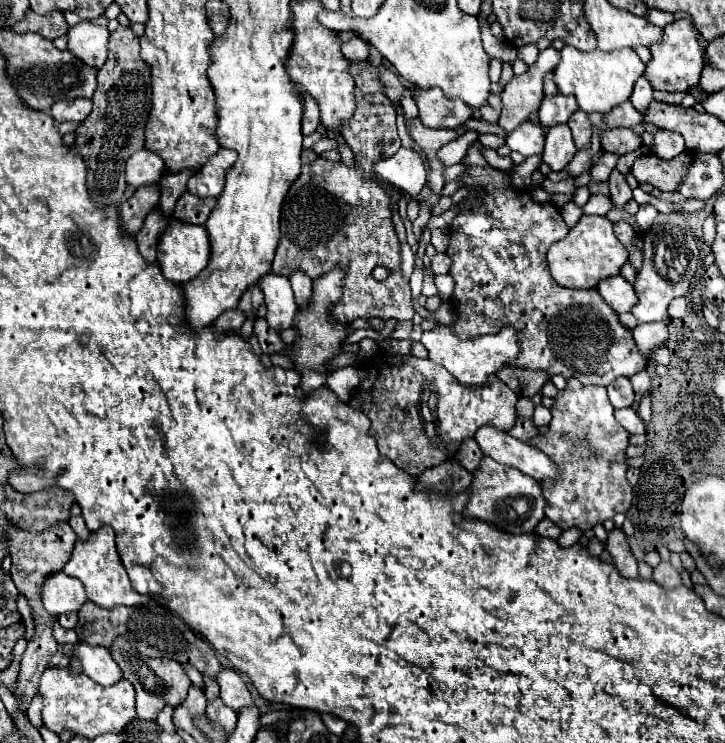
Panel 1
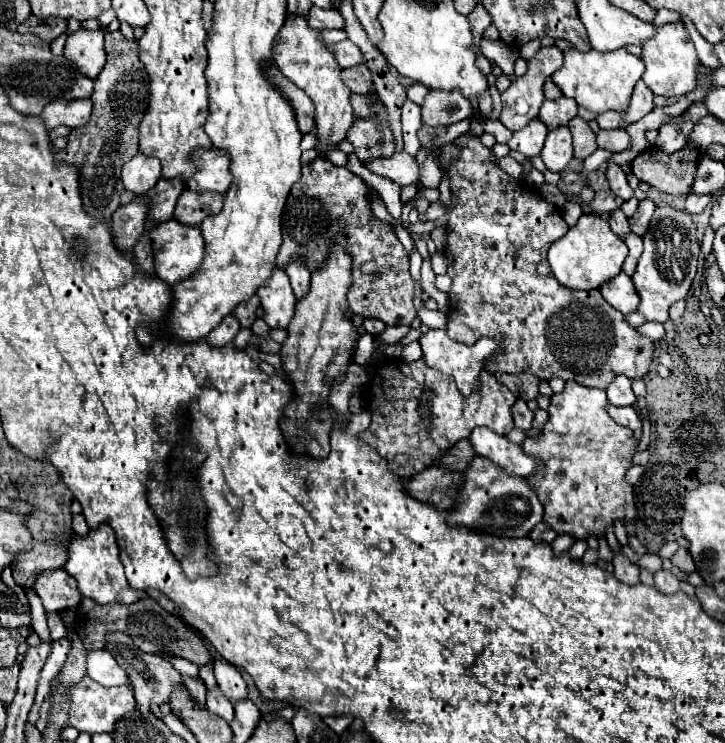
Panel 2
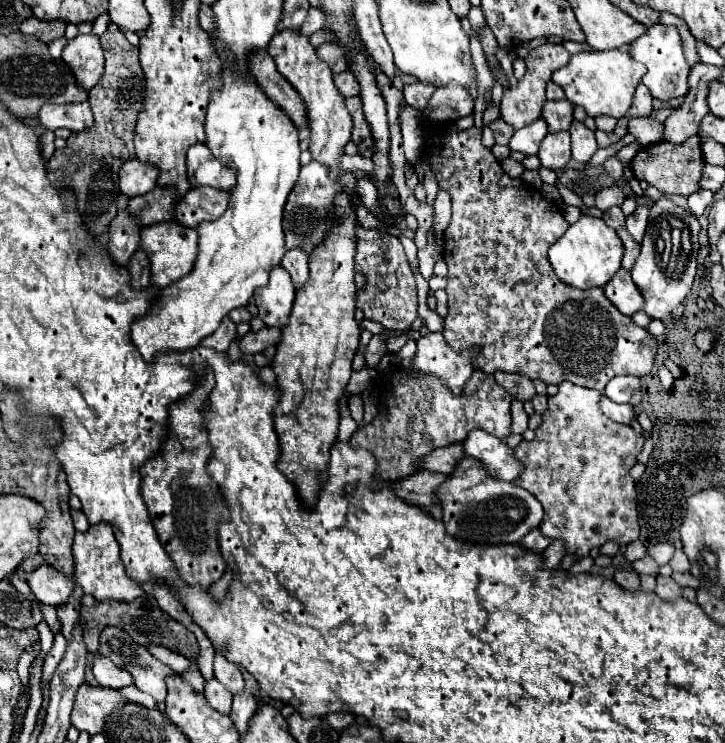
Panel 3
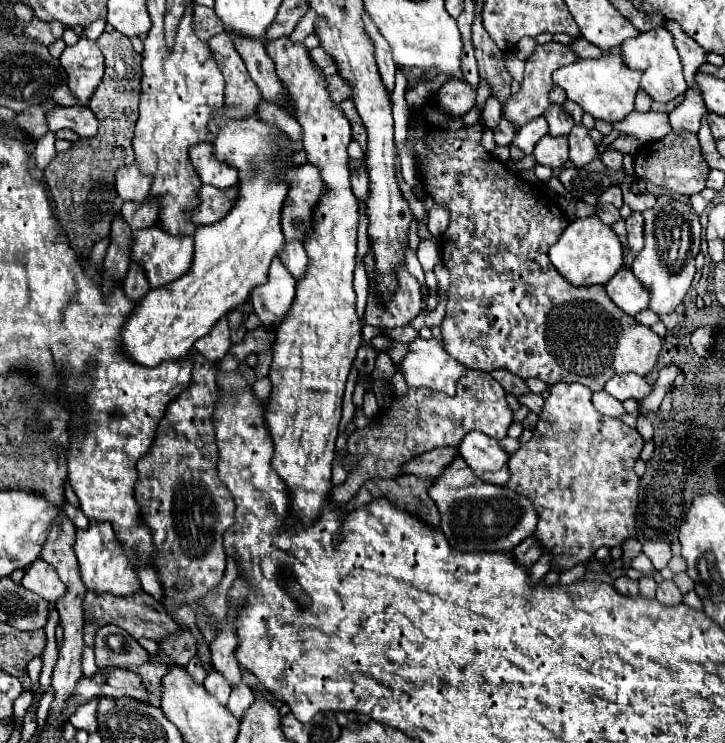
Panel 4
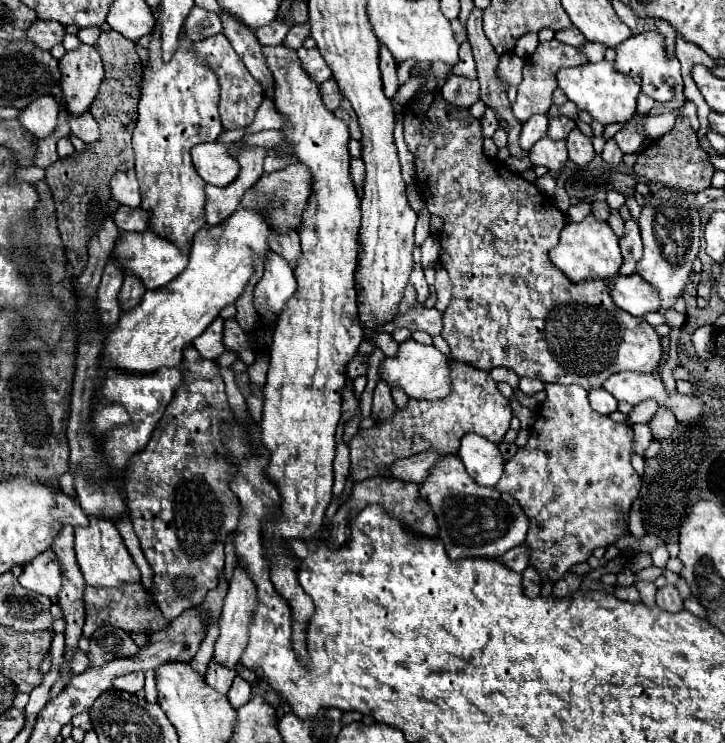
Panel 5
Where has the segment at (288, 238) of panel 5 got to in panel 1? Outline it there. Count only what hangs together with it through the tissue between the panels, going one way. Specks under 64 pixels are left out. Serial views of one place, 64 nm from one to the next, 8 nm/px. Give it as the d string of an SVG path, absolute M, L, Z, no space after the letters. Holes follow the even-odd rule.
M298 270L292 272L288 278L292 282L296 304L298 306L306 306L308 300L310 300L310 296L312 296L312 280L304 272L298 272Z

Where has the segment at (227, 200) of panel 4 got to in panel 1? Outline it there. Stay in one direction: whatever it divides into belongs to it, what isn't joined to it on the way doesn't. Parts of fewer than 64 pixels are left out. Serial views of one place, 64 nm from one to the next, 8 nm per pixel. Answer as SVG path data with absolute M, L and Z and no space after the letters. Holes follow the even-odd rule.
M184 192L176 202L172 218L188 224L204 224L204 220L210 216L214 206L216 198L198 198L190 192Z

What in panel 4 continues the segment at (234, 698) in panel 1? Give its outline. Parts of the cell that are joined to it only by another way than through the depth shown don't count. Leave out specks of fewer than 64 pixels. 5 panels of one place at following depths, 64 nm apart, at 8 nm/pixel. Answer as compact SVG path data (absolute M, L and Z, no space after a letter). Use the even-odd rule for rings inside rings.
M224 624L224 630L220 632L220 636L210 644L210 652L212 652L212 666L218 672L222 672L230 684L236 684L242 680L240 666L234 656L236 648L238 648L236 630L232 628L232 624Z

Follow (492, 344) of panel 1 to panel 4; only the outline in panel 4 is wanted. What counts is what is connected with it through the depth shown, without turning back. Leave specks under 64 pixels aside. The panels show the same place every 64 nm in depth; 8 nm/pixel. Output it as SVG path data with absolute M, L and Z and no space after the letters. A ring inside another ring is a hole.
M416 338L408 344L408 354L398 366L398 372L402 372L408 388L428 388L452 396L456 392L456 380L464 376L466 368L452 360L434 338Z

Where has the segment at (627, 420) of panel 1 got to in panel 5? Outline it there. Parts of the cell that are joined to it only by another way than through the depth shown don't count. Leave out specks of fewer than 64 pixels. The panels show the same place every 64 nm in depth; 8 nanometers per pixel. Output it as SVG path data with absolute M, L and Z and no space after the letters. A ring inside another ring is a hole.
M604 388L588 390L588 400L590 400L590 406L592 406L596 412L600 412L600 414L616 412L616 400L614 400L612 394L608 394Z

